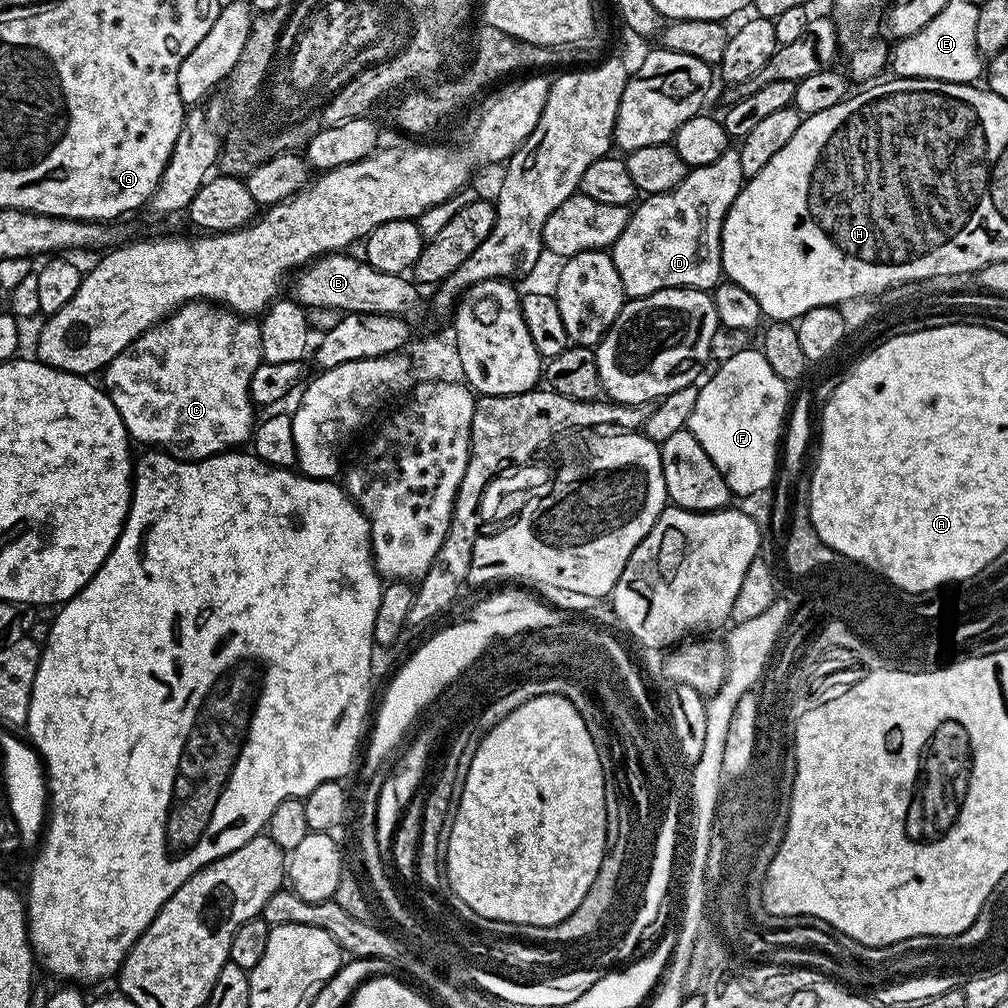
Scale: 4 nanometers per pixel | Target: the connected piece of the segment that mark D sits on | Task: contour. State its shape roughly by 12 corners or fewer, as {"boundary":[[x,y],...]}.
{"boundary":[[740,153],[644,196],[610,249],[625,297],[715,289]]}

